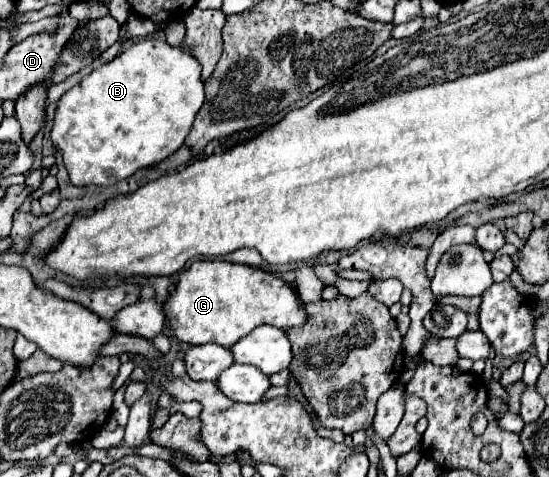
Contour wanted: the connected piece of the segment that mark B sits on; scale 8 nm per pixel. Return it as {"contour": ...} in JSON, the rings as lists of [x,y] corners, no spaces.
{"contour":[[[145,39],[127,47],[113,61],[93,69],[79,85],[71,87],[59,99],[51,139],[63,157],[63,165],[67,167],[73,185],[110,186],[127,179],[145,165],[159,163],[173,155],[183,145],[203,101],[205,89],[201,83],[199,61],[191,53],[171,47],[167,41]]]}

